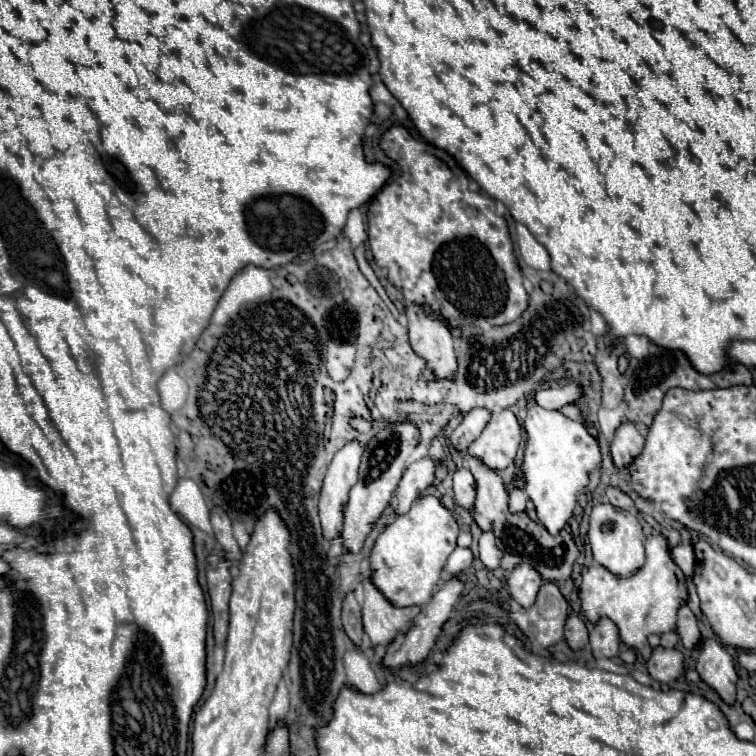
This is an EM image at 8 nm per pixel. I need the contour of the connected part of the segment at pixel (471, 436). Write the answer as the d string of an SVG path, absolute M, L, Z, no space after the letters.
M478 408L478 410L472 410L470 414L466 414L464 420L450 432L452 448L458 452L466 452L468 446L480 436L480 432L484 430L488 420L490 420L490 412L484 408Z

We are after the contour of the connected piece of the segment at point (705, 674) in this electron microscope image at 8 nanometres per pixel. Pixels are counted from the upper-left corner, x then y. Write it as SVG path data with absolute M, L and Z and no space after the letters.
M704 640L700 656L696 660L696 672L700 678L718 692L726 704L736 702L736 682L738 674L732 656L718 640Z

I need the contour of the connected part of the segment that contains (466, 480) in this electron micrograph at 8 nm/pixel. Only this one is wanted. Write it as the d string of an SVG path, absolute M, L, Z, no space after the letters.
M460 468L454 474L454 496L460 508L472 510L474 500L476 500L476 480L466 468Z

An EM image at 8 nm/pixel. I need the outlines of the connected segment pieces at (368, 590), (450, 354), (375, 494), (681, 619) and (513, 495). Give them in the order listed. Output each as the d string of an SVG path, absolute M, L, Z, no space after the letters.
M370 570L364 572L364 608L362 608L362 620L364 620L364 632L368 634L372 646L386 646L420 614L418 606L408 608L396 608L392 606L382 594L376 590L376 586L370 582Z
M416 302L406 306L406 316L414 352L428 362L428 368L438 378L452 378L456 372L456 354L448 324L440 316L428 314L428 310Z
M410 422L388 424L384 430L380 430L376 434L376 438L364 450L362 464L360 464L360 478L352 486L350 500L348 500L348 506L344 510L344 532L342 532L344 554L360 554L368 532L378 522L380 514L386 510L390 496L394 494L394 490L396 490L404 470L406 470L408 458L418 444L418 438L420 438L418 428Z
M682 606L678 610L678 628L676 634L680 636L682 644L686 650L694 650L700 644L700 630L698 630L698 622L692 614L692 610L688 606Z
M512 490L512 492L510 492L510 510L512 510L512 514L522 512L522 510L526 508L526 500L528 500L526 492L522 492L522 490Z

